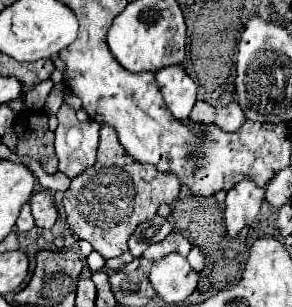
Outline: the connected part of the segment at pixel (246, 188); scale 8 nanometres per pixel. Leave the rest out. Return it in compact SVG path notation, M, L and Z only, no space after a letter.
M250 180L238 182L226 194L226 228L230 238L236 238L240 230L256 218L262 198L264 188L254 186L254 182Z

